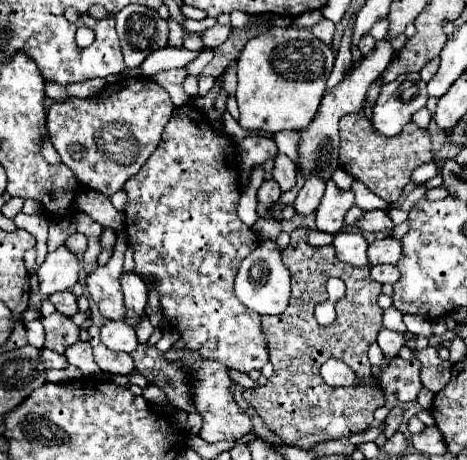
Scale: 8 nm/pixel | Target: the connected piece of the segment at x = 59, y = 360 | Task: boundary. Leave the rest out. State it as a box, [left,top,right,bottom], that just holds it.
[42,349,68,369]

